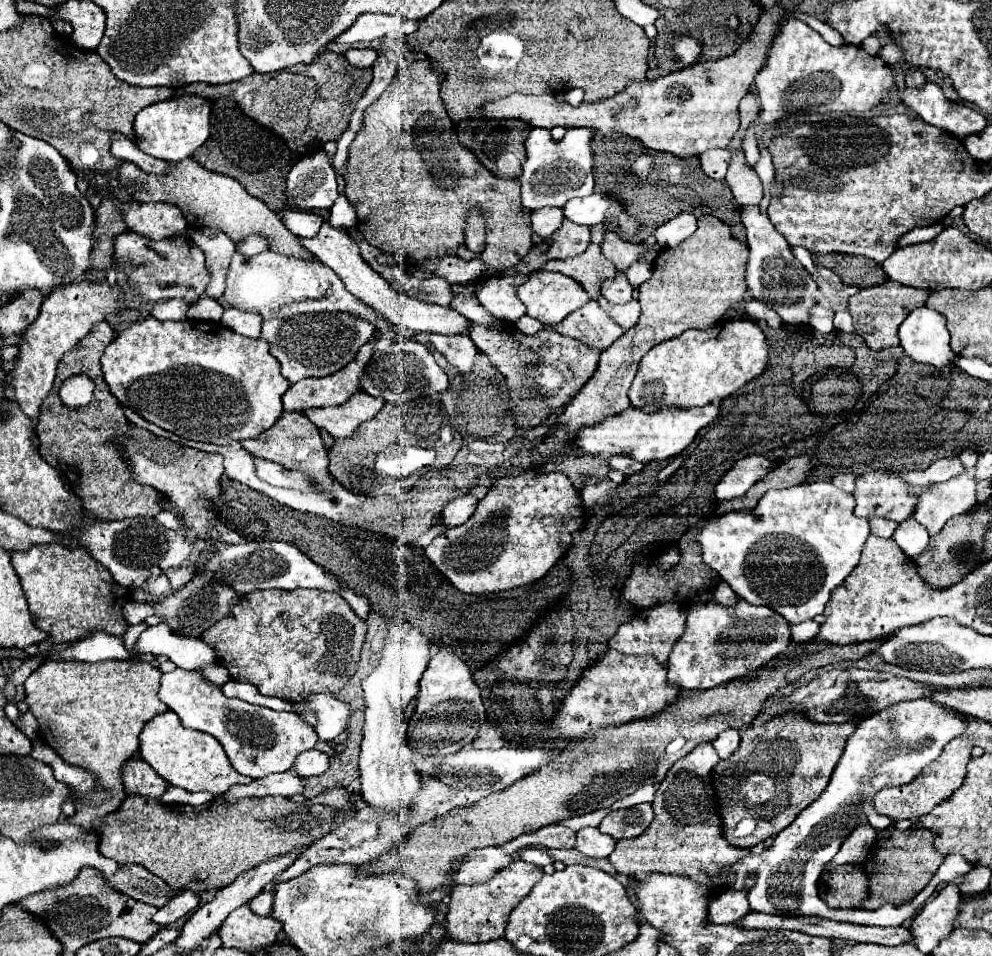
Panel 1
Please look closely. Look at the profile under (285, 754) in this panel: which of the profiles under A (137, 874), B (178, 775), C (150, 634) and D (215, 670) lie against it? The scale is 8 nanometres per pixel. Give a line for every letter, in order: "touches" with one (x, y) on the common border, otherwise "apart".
A: apart
B: touches (214, 738)
C: touches (188, 669)
D: touches (209, 680)

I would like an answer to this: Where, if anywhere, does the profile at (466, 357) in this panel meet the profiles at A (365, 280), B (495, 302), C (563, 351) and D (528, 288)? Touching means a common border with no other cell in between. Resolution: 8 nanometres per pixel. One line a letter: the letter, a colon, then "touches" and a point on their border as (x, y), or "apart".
A: touches (448, 334)
B: apart
C: touches (474, 342)
D: apart

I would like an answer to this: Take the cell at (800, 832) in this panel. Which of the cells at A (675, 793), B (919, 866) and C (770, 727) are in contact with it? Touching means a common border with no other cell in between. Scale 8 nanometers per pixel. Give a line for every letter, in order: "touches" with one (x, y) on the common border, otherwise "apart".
A: touches (730, 867)
B: touches (909, 901)
C: touches (826, 785)

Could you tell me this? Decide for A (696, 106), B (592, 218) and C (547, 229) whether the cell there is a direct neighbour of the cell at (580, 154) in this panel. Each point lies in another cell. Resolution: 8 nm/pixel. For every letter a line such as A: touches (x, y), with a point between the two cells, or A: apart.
A: touches (582, 127)
B: touches (576, 197)
C: touches (547, 206)

